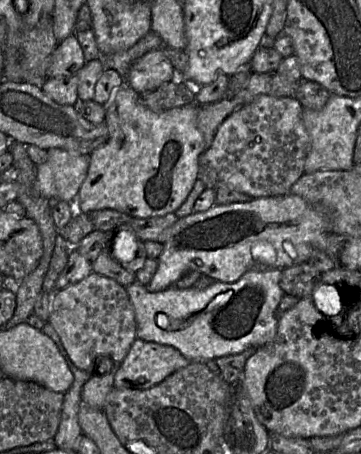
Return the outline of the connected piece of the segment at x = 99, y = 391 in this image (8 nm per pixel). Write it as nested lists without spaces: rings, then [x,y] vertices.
[[[102,357],[97,361],[81,391],[85,406],[102,410],[108,394],[114,388],[114,377],[120,364],[109,357]]]

